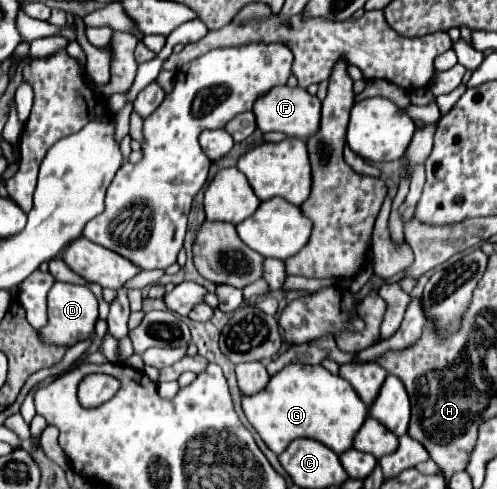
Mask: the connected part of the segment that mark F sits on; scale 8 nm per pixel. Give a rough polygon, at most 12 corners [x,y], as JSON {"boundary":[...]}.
{"boundary":[[274,87],[252,111],[262,133],[306,139],[320,127],[320,99]]}

